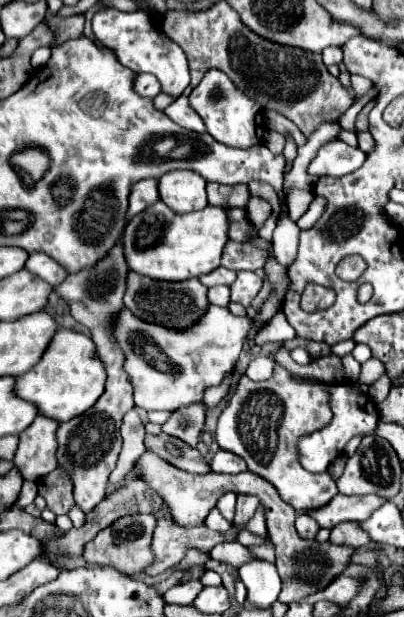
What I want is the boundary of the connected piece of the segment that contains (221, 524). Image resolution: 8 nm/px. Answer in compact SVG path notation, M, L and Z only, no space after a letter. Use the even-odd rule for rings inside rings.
M214 507L210 513L208 513L208 517L206 517L206 521L204 521L210 529L214 529L214 531L220 531L220 533L224 533L224 531L228 531L230 529L230 521L224 521L224 517L220 515L220 511Z

